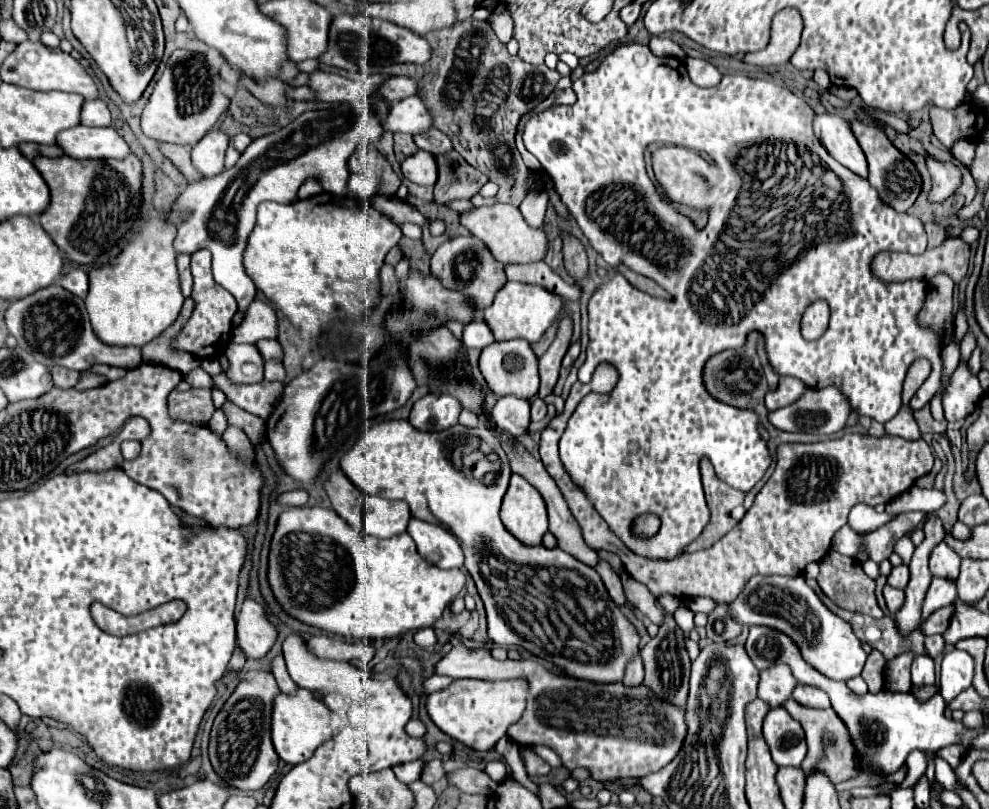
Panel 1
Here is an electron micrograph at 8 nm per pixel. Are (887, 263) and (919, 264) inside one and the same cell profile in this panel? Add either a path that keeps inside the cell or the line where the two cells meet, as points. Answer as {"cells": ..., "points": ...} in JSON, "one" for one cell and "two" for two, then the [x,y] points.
{"cells":"one","points":[[884,265],[884,274]]}

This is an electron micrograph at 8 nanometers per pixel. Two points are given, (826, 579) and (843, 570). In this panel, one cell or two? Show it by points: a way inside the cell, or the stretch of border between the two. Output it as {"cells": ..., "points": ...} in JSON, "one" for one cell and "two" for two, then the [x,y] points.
{"cells":"one","points":[[834,578]]}

